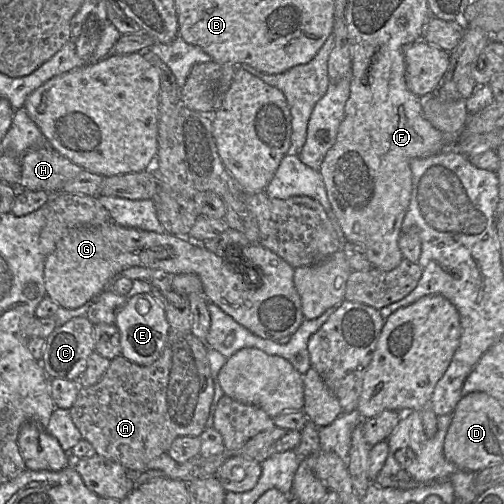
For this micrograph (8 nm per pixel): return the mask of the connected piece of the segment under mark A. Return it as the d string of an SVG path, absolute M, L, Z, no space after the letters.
M169 327L169 333L163 351L160 357L151 365L140 366L128 361L121 355L112 359L106 373L95 385L78 390L76 400L69 409L71 420L81 434L81 440L85 440L91 444L95 455L117 462L127 471L143 472L146 471L146 466L151 460L168 451L170 445L176 438L182 436L199 437L205 430L205 424L209 417L210 406L214 395L213 379L210 375L207 360L207 350L208 346L205 342L201 342L192 333L179 334L177 331L171 331Z

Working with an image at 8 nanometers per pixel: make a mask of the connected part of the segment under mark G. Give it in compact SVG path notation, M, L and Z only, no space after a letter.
M114 221L95 226L76 227L63 236L54 251L44 259L45 298L61 308L76 309L108 289L108 286L121 276L120 273L124 269L134 266L162 271L169 275L186 273L197 275L209 303L219 307L239 325L262 339L279 341L291 337L304 320L301 300L293 282L294 269L260 243L249 244L238 249L237 254L230 259L224 259L188 238L126 228Z

